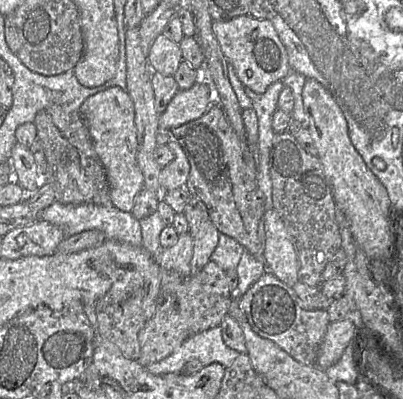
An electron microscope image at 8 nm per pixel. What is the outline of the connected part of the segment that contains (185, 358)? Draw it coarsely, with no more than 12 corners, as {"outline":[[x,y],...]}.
{"outline":[[219,326],[189,337],[171,355],[144,367],[180,373],[190,360],[227,368],[239,354]]}

